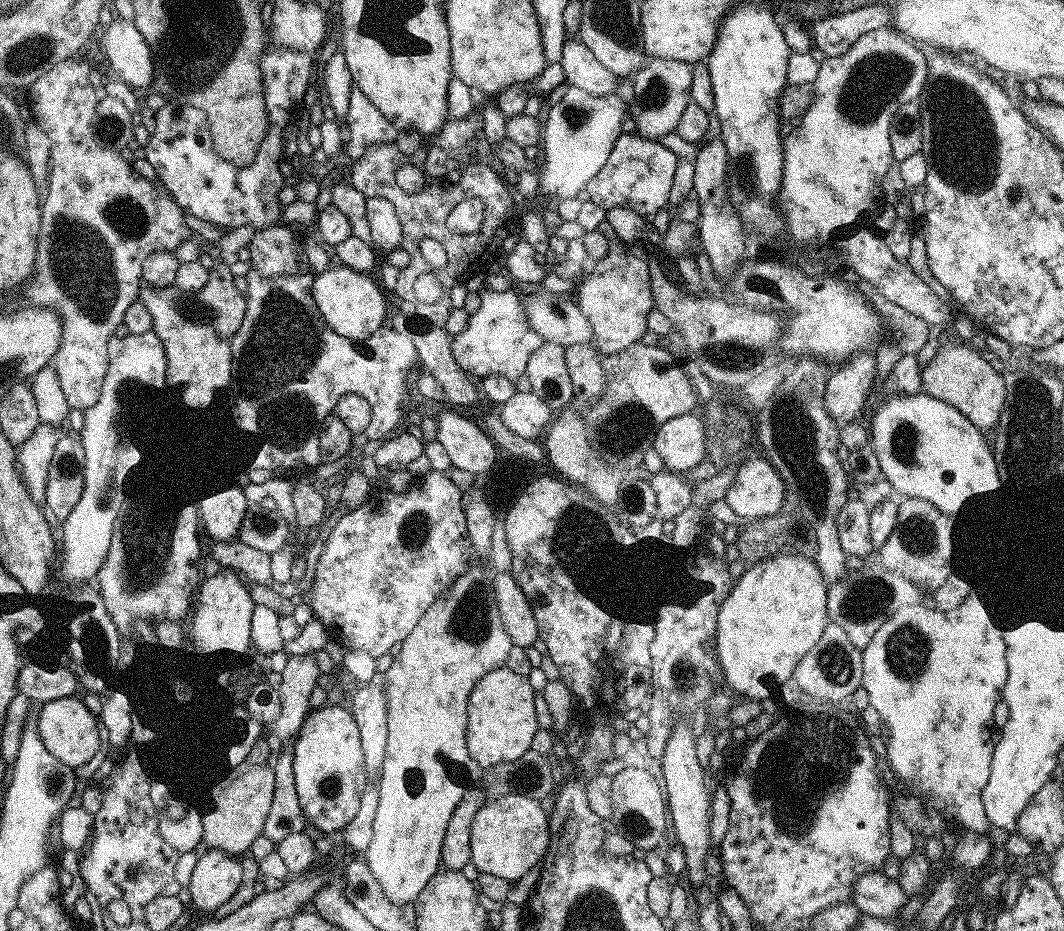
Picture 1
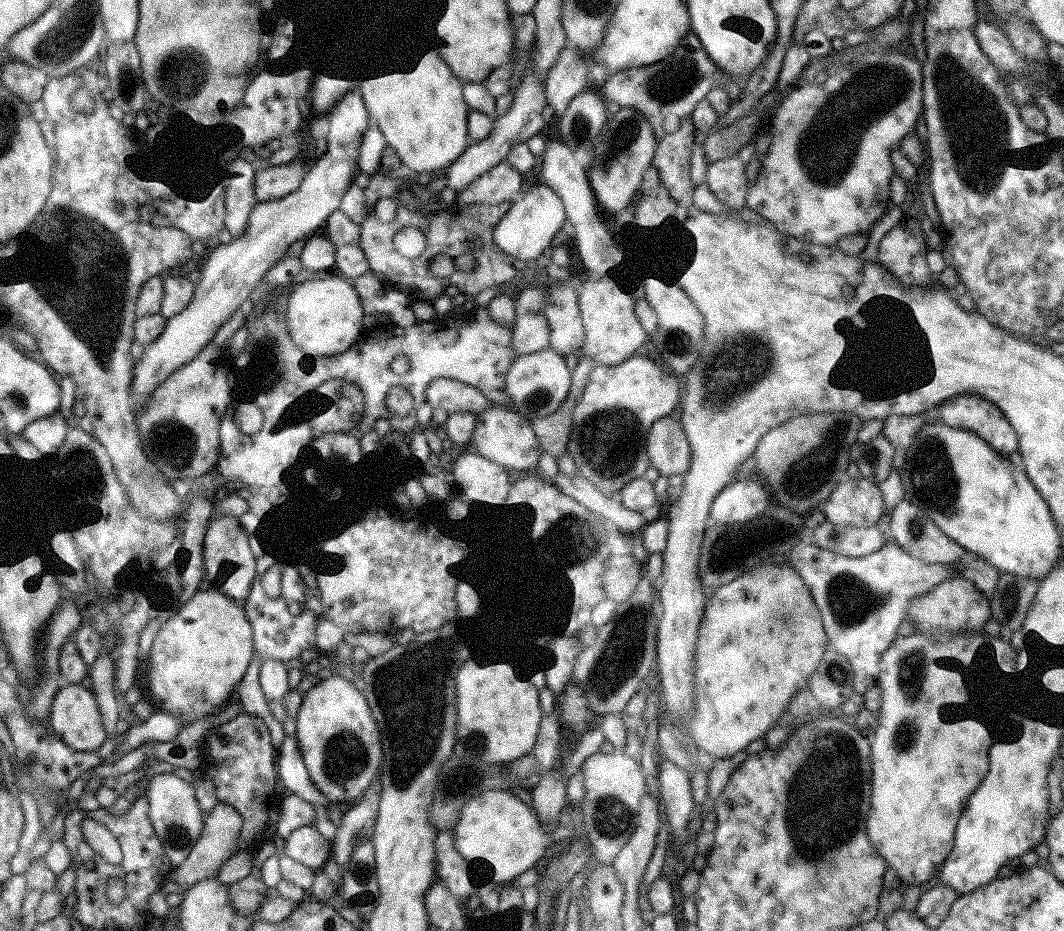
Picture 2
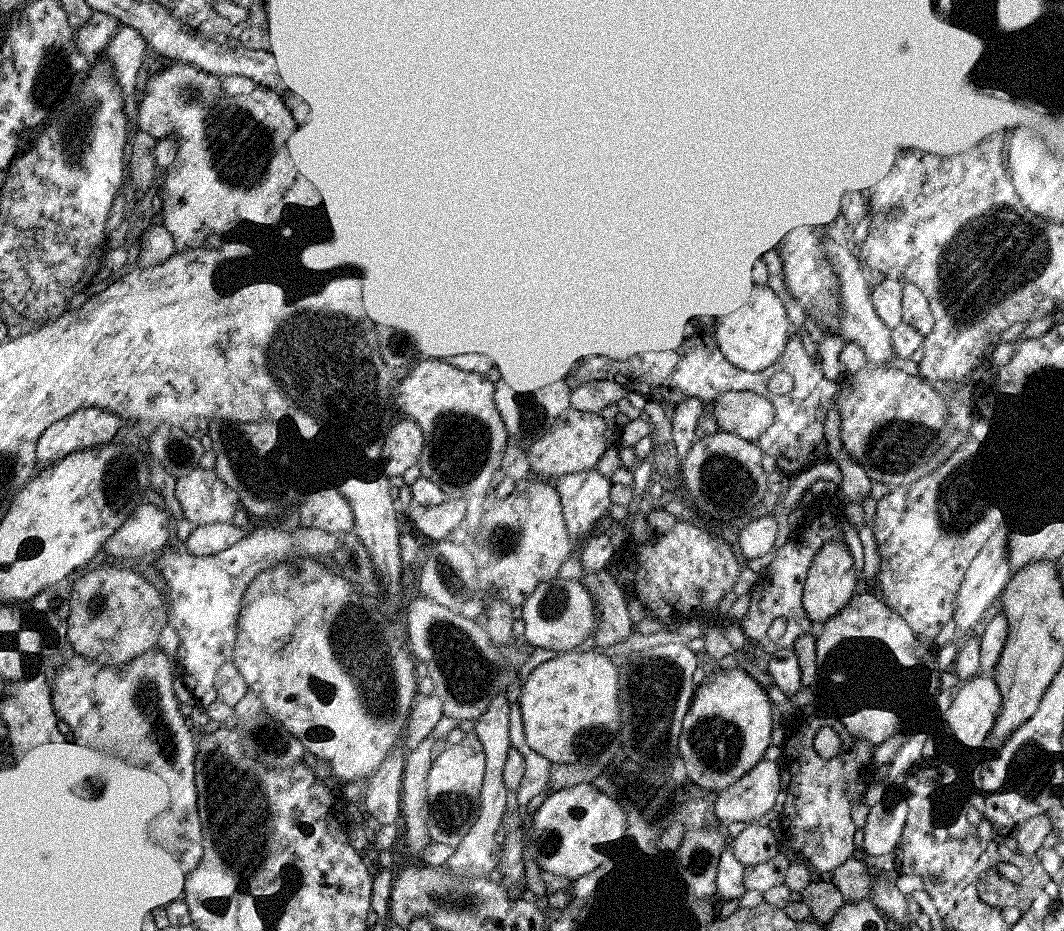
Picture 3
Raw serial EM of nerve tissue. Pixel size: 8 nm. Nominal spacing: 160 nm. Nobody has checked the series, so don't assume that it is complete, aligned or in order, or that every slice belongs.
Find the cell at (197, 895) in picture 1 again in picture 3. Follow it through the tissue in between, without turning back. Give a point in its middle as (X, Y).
(856, 928)

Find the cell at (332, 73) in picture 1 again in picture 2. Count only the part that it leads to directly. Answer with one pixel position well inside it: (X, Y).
(232, 271)

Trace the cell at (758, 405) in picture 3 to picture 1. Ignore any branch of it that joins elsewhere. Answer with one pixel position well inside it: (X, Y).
(355, 410)

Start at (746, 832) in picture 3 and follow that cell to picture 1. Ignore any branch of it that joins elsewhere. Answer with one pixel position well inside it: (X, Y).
(298, 850)

